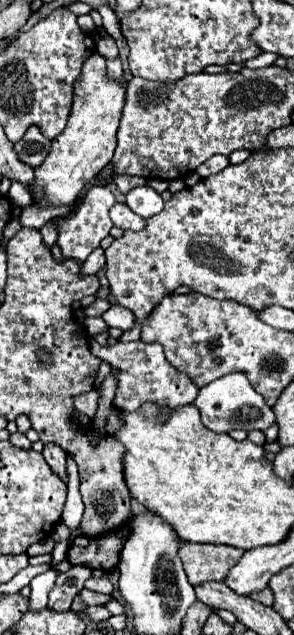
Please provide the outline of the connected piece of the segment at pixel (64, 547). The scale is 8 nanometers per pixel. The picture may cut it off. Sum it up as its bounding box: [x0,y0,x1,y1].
[52,541,69,570]

